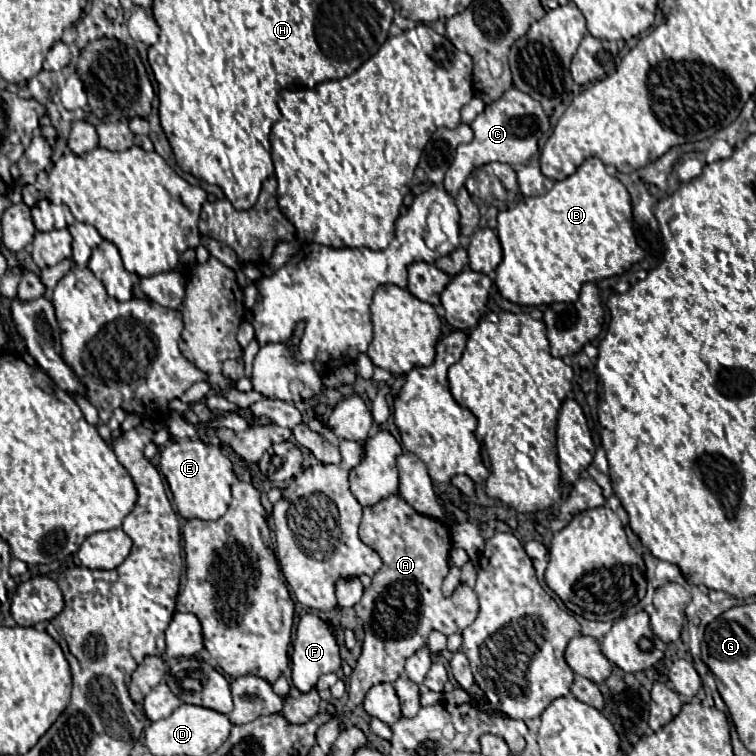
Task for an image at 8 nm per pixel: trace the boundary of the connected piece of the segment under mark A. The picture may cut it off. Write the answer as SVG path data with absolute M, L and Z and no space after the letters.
M394 493L376 505L364 507L360 539L382 557L384 565L374 575L372 587L354 605L356 615L364 621L366 639L350 675L348 711L362 703L372 685L394 683L404 671L406 657L426 645L434 629L444 635L462 633L478 615L478 597L468 585L458 585L448 599L442 597L440 587L448 575L448 555L452 549L452 533L446 523L418 513Z

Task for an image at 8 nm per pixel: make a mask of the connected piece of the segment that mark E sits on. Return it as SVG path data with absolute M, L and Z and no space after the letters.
M200 439L172 441L160 453L160 471L166 477L178 513L184 519L220 519L230 503L230 487L236 481L232 461L220 451L220 446Z

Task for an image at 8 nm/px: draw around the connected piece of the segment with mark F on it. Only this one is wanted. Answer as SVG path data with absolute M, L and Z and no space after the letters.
M314 613L302 615L296 627L296 639L292 643L292 681L296 689L306 693L316 685L320 675L336 673L338 669L340 669L340 651L338 651L336 637L330 633L326 621Z

